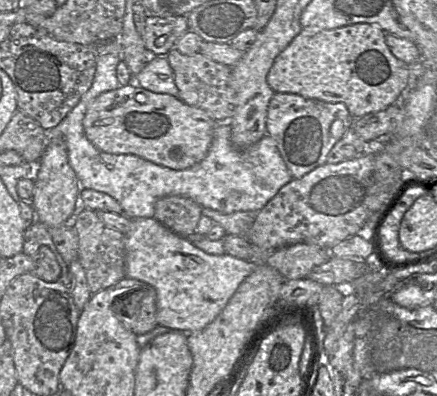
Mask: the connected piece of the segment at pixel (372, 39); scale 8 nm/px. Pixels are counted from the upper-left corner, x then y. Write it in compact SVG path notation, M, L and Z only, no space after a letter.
M361 23L343 26L335 29L320 29L317 27L302 28L300 33L291 41L291 43L277 56L267 75L267 84L275 93L297 94L303 98L316 99L329 103L342 103L346 106L354 119L361 118L370 113L382 111L395 104L402 93L407 91L408 79L411 74L411 67L397 59L389 50L386 44L386 33L378 26Z

